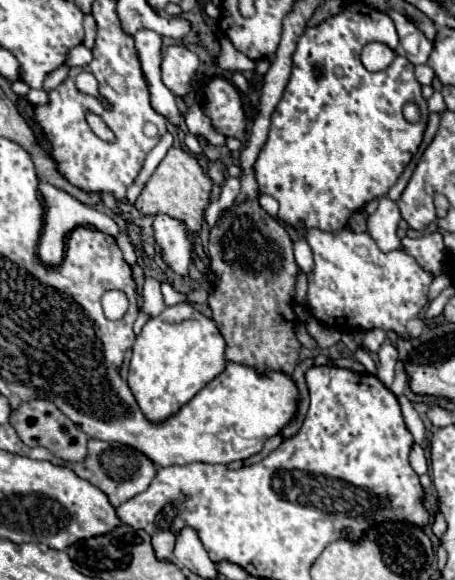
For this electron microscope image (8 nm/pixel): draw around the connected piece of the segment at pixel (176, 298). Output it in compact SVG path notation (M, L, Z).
M162 284L162 294L164 294L164 302L168 304L168 306L172 306L172 304L178 304L178 302L184 302L186 300L186 296L184 294L180 294L180 292L176 292L170 284Z

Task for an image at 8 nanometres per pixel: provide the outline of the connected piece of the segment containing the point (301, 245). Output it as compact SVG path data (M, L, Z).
M298 238L298 240L296 240L296 244L294 244L294 254L296 254L296 262L298 262L300 270L302 270L304 274L312 272L312 268L314 268L312 250L310 250L310 246L308 246L308 242L306 242L304 238Z

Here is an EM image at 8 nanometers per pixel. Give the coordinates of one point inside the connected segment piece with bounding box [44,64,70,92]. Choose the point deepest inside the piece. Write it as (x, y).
(60, 74)

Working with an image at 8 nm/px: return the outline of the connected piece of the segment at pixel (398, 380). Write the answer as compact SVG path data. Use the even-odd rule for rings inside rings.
M397 361L395 365L395 377L394 384L390 386L390 392L394 396L402 396L404 390L406 390L407 376L404 376L404 368L402 368L402 362Z

